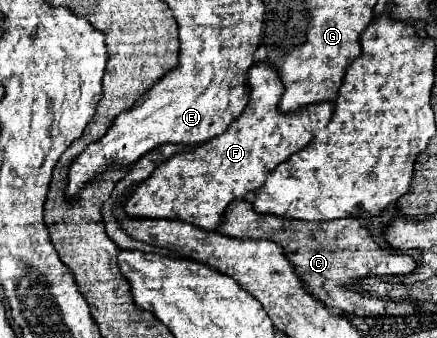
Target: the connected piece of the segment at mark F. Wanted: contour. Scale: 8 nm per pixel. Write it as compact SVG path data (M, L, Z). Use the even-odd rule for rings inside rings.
M254 64L248 70L248 86L250 102L226 132L204 142L196 150L174 154L162 162L150 178L136 186L124 204L130 218L172 218L198 228L218 228L232 200L262 186L270 170L286 162L294 152L300 152L332 118L334 106L330 102L310 104L296 112L282 114L278 102L284 86L276 70L268 64Z

